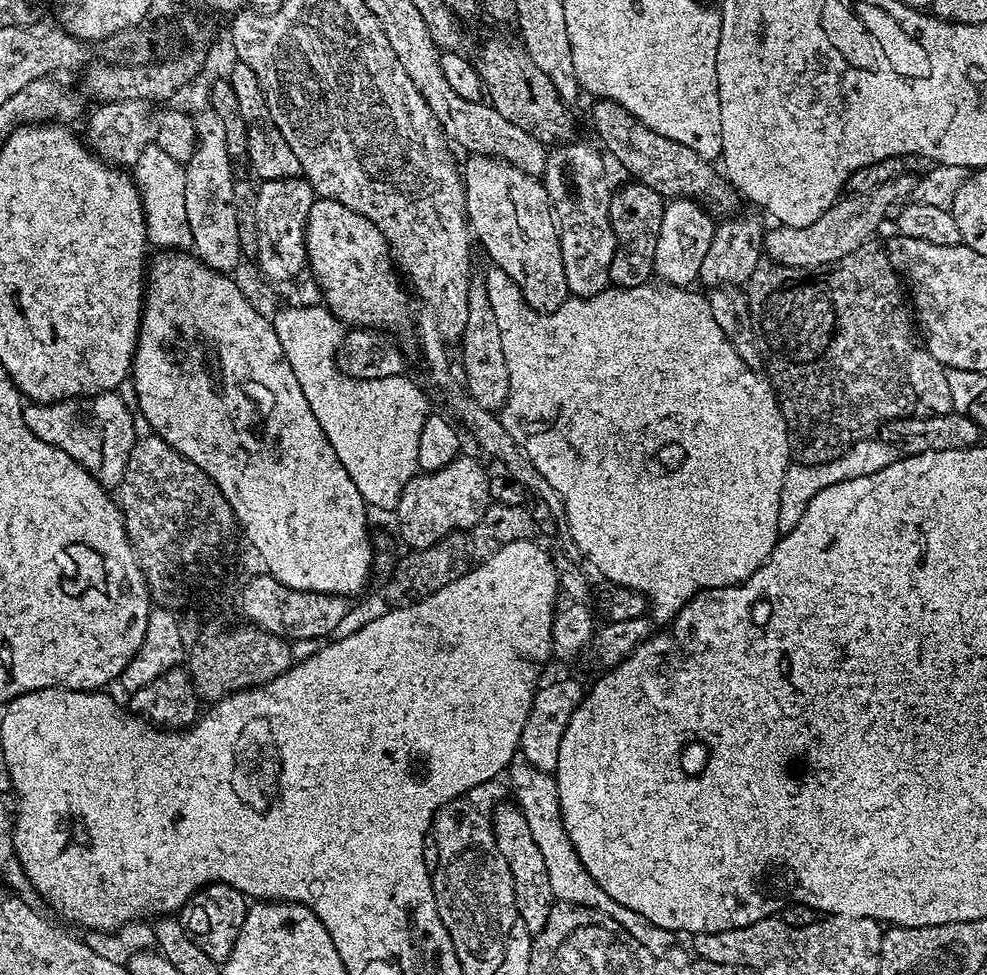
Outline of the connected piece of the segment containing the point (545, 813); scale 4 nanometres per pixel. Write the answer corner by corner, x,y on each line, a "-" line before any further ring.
520,758
507,769
506,784
511,795
516,795
514,803
522,810
526,823
530,825
530,835
534,837
534,842
538,842
538,850
542,850
542,859
546,861
546,875
550,878
550,890
557,901
605,912
610,918
614,918
614,922
618,922
618,926
622,926
622,930
626,930
626,934
630,934
630,938
638,938
638,942
647,944
653,950
663,950
674,944
673,933
662,926
654,926
654,922
650,922
650,918
642,918
638,910
630,910
614,902
614,898
610,898
610,894
606,894
606,890
602,890
602,886
598,886
594,878
590,878
564,829
562,810
558,806
558,786
553,773
538,770

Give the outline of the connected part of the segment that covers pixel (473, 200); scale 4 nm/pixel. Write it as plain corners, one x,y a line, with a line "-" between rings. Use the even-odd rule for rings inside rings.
472,154
467,159
462,164
462,173
471,235
478,244
480,239
491,263
510,274
532,309
554,312
565,307
570,293
562,266
560,229
556,227
552,201
543,183
495,156

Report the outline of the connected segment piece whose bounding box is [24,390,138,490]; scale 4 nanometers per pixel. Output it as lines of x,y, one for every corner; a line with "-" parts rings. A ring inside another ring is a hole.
119,391
99,392
97,396
75,396
73,400
59,400
53,404
28,402
24,405
26,426
42,442
66,450
74,462
78,462
87,472
109,490
119,489
130,450
138,437
132,425
133,409
126,406

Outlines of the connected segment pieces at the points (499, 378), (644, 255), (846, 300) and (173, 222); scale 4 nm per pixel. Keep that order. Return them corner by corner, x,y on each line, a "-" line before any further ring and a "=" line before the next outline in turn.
473,279
468,291
468,305
470,314
466,318
466,330
462,337
462,363
468,379
466,389
479,406
495,413
508,400
508,371
506,354
502,354
502,330
498,330
498,318
494,318
494,310
490,307
490,294
486,294
483,279
=
628,182
625,188
612,192
608,213
616,235
616,257
610,262
609,281
618,288
633,288
649,283
654,276
654,250
658,230
662,226
665,197
658,195
650,186
=
869,242
858,246
854,254
846,254
846,258
828,264
825,268
791,268
781,264
761,262
748,279
746,295
752,321
756,327
756,339
760,342
760,353
764,355
767,379
780,402
780,409
788,427
788,451
793,463
822,465
833,461
834,458
841,457
854,443
873,439
886,422
898,420
901,416
909,416
916,408
916,395
911,389
910,378
906,375
905,364
909,352
914,347
914,341
912,341
914,320
910,315
909,305
906,303
906,288
902,283
902,277
892,268
887,247
883,243
876,243
=
150,143
134,165
136,188
140,191
149,245
160,250
188,250
192,248
190,221
186,218
186,174
185,165
174,162
166,150

